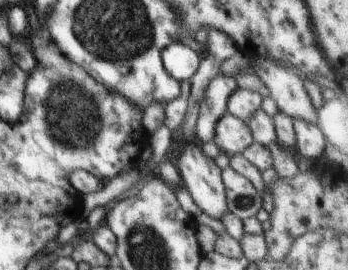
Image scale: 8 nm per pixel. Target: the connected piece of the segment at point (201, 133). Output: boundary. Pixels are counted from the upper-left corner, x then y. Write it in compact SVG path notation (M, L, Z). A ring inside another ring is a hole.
M217 74L205 90L196 123L196 141L205 146L214 137L216 123L228 111L229 96L238 88L235 75Z

